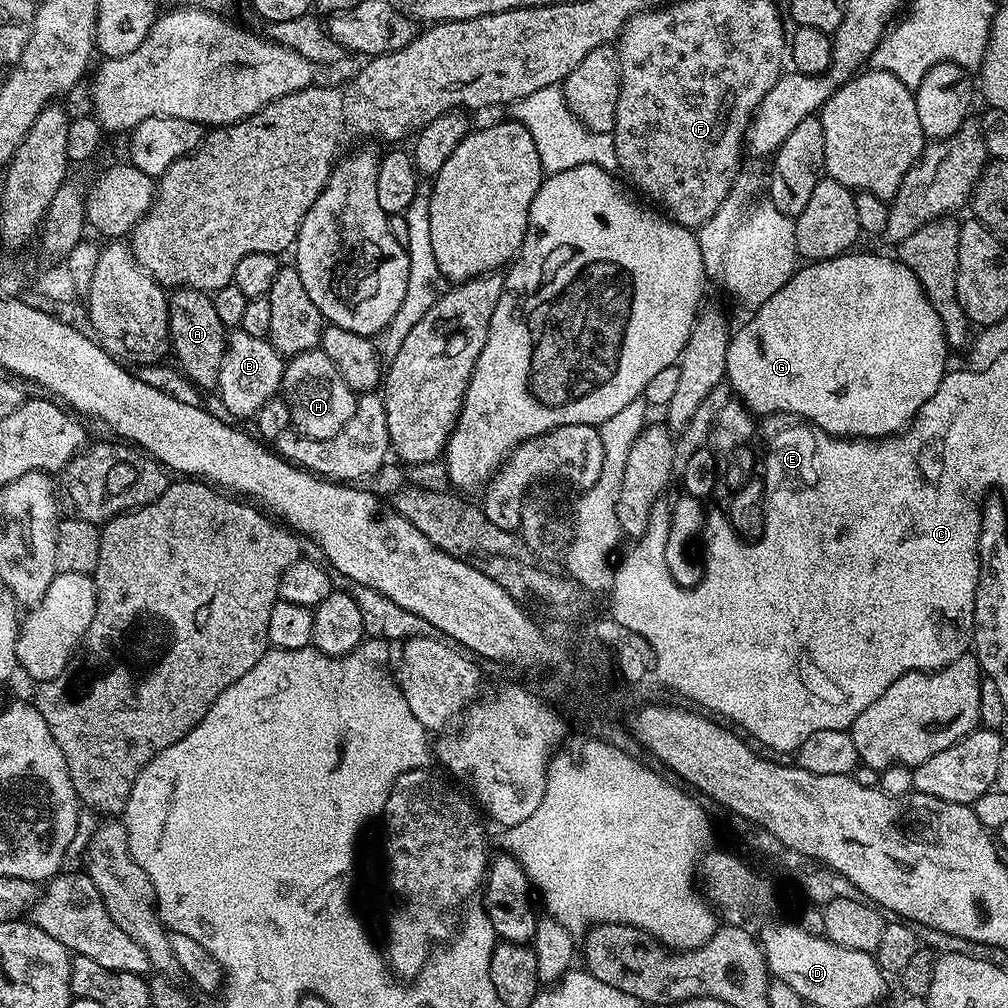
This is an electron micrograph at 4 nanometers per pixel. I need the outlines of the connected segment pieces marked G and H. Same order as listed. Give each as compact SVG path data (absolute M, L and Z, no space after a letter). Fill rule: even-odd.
M849 251L845 255L836 256L833 260L817 260L804 266L808 268L801 267L793 272L790 282L786 282L786 286L782 286L782 290L778 290L774 298L766 298L766 302L762 302L762 306L749 315L752 317L737 332L735 329L731 333L731 340L726 350L726 380L732 385L733 393L739 397L749 412L774 414L778 410L795 410L804 419L819 421L823 428L830 428L841 434L882 433L885 430L896 434L908 427L916 417L918 409L931 398L934 390L938 390L944 373L949 367L950 345L944 336L942 322L934 306L926 298L918 278L914 278L914 274L900 259L892 257L891 260L888 256L875 256L872 252L860 251Z
M323 350L303 352L291 357L284 370L283 399L288 401L288 413L292 416L292 428L311 440L334 438L354 418L357 393L338 374L334 362L326 358Z

